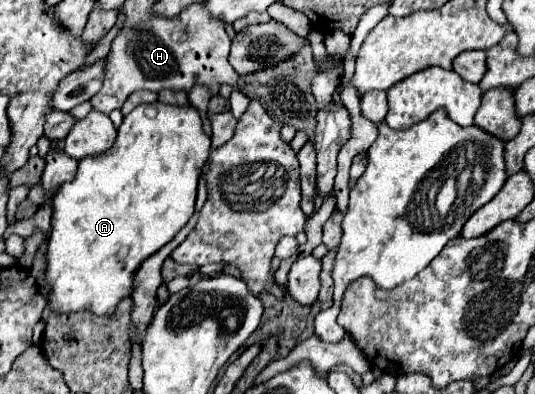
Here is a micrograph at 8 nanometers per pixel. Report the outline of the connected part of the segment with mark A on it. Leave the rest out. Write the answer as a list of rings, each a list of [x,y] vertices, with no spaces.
[[[162,102],[156,104],[140,104],[136,106],[128,116],[124,116],[124,122],[118,128],[118,138],[112,146],[110,152],[98,154],[98,156],[88,156],[82,162],[78,162],[78,172],[76,178],[68,184],[62,184],[62,188],[54,194],[52,198],[52,228],[48,234],[48,248],[46,248],[46,272],[44,272],[44,282],[48,284],[48,308],[54,314],[66,314],[66,312],[80,312],[80,310],[90,310],[96,316],[112,316],[118,302],[124,300],[134,292],[134,280],[140,264],[156,254],[162,246],[166,246],[192,218],[194,214],[194,204],[196,204],[196,186],[198,178],[202,174],[202,166],[210,156],[210,136],[204,134],[202,130],[202,120],[200,114],[194,106],[166,106]]]

